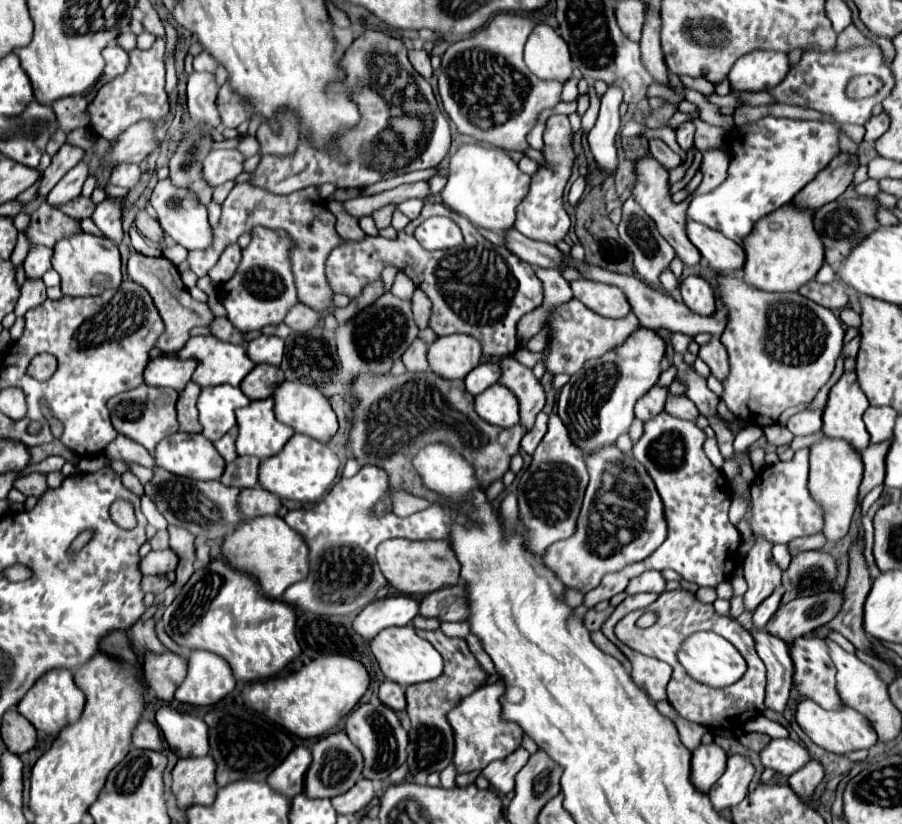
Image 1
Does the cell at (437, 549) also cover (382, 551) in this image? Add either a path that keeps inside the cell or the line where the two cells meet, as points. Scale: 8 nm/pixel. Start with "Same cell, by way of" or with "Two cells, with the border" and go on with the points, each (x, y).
Same cell, by way of (404, 551)

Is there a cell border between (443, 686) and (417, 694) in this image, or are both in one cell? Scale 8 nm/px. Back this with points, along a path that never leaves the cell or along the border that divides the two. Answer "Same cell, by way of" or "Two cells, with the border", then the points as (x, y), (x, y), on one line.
Same cell, by way of (430, 690)

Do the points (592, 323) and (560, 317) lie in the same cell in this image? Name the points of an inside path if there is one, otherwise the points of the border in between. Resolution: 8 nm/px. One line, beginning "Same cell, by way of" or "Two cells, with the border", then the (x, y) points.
Same cell, by way of (574, 331)

